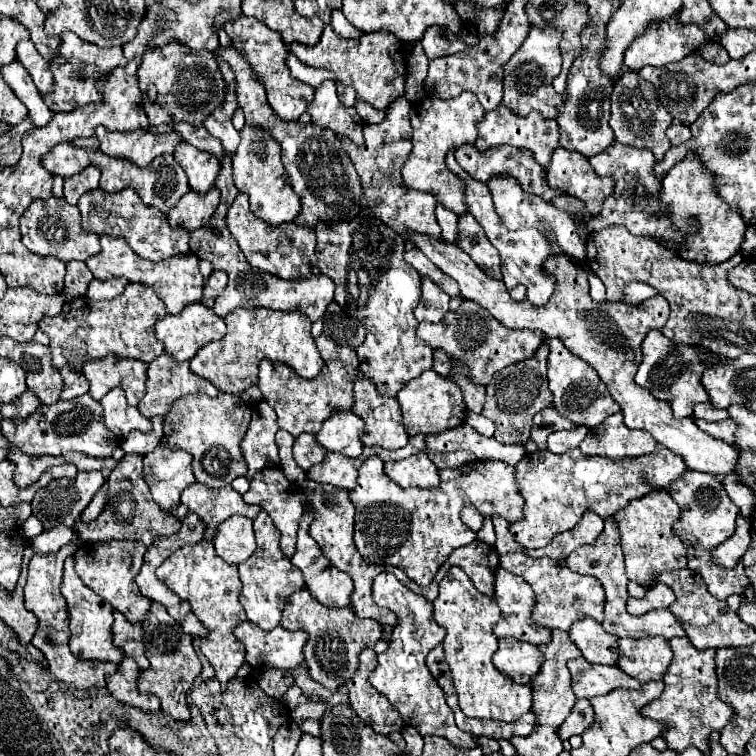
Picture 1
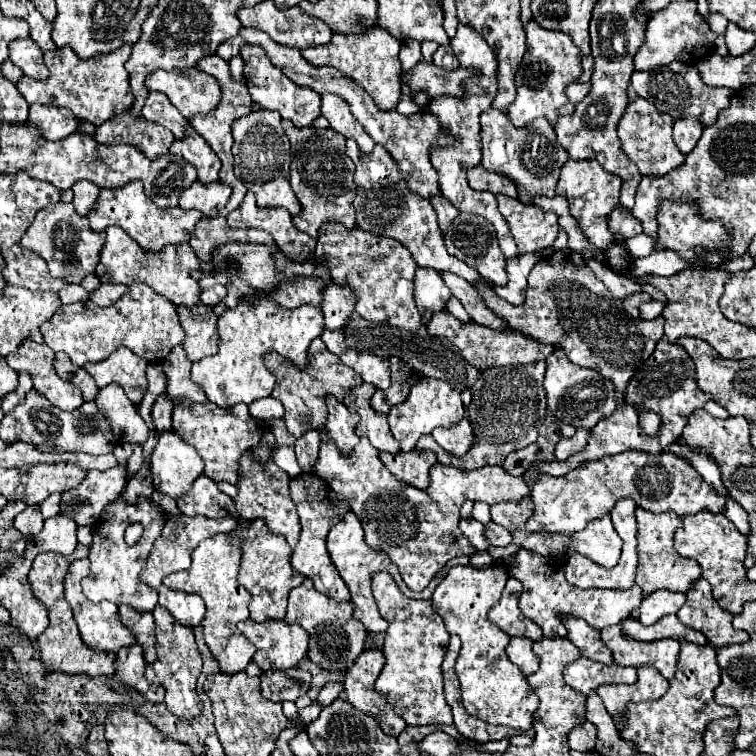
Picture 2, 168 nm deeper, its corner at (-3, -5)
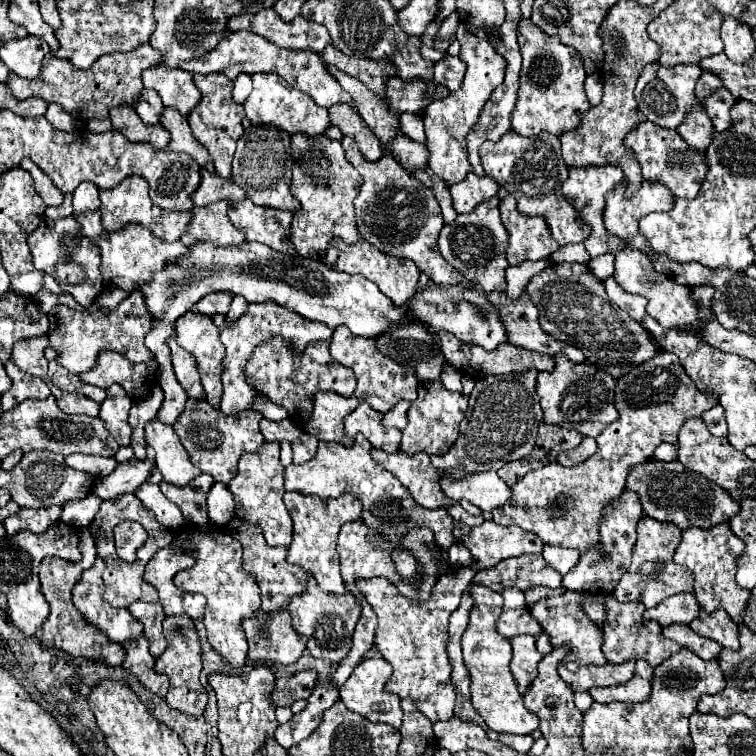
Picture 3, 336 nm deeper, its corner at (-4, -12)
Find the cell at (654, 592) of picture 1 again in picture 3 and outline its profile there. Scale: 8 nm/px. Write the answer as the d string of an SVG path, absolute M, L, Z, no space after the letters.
M675 594L659 602L655 608L645 610L645 620L653 620L661 626L689 624L697 616L699 604L691 594Z

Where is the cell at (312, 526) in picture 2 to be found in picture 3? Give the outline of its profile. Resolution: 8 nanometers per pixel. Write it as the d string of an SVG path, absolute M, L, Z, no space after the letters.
M285 492L285 506L293 518L293 542L289 546L287 562L301 566L305 572L313 574L323 592L343 594L345 584L339 574L339 556L335 550L337 532L343 524L353 522L361 516L359 500L351 494L323 500L319 496L305 496L301 492Z

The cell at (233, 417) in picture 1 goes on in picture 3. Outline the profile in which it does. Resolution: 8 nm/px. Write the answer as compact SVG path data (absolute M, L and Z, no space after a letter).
M187 400L185 410L175 420L173 428L179 436L181 444L187 448L189 458L195 466L199 466L203 472L211 474L217 482L229 484L237 472L237 462L241 454L255 452L265 440L259 432L259 422L263 414L257 410L251 412L239 412L235 416L223 416L211 408L205 400Z

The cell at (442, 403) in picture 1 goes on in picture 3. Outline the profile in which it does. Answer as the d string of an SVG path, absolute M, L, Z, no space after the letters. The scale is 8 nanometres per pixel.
M421 384L417 400L411 402L411 408L407 410L407 426L401 432L401 444L399 450L405 454L415 452L427 452L427 454L445 454L451 444L457 440L459 424L465 418L467 410L467 398L459 392L447 390L443 384Z

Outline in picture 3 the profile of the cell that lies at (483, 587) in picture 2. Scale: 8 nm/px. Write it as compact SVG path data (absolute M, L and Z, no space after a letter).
M471 584L469 596L475 600L475 604L469 612L469 624L463 632L463 660L471 676L471 704L485 720L485 724L495 732L531 734L535 728L539 728L539 718L525 708L519 686L509 670L511 644L495 630L495 622L503 606L503 596L501 592L481 584Z

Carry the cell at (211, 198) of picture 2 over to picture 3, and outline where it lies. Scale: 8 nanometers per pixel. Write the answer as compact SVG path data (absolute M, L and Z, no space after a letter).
M203 172L199 188L191 194L193 206L209 206L219 200L243 200L245 192L231 180L223 180L217 174Z

